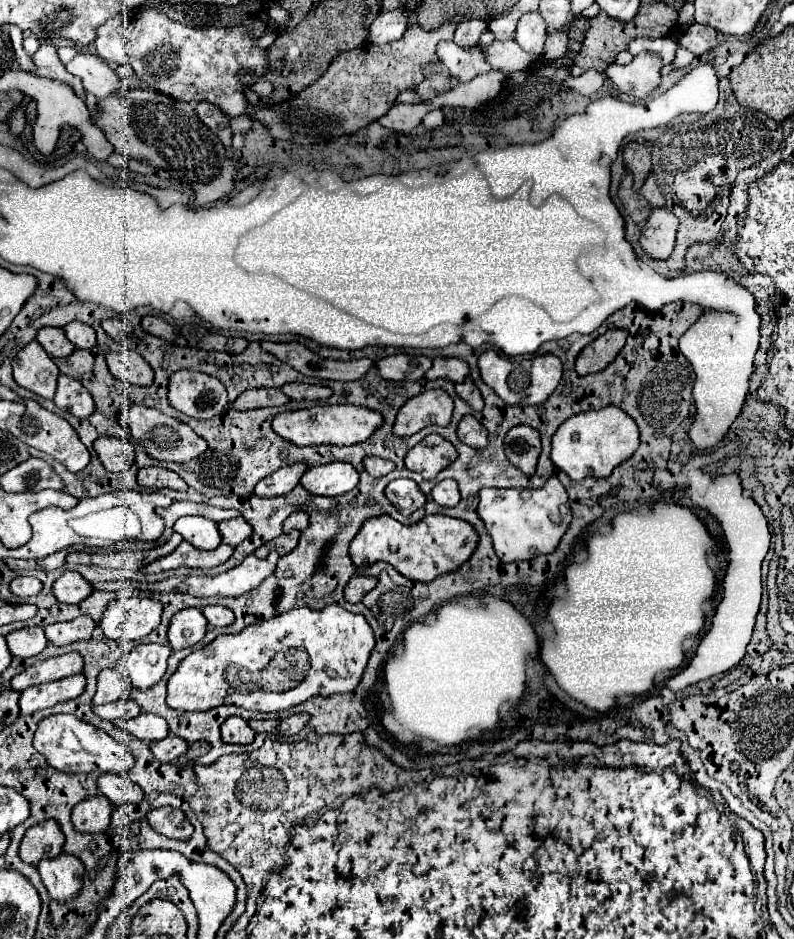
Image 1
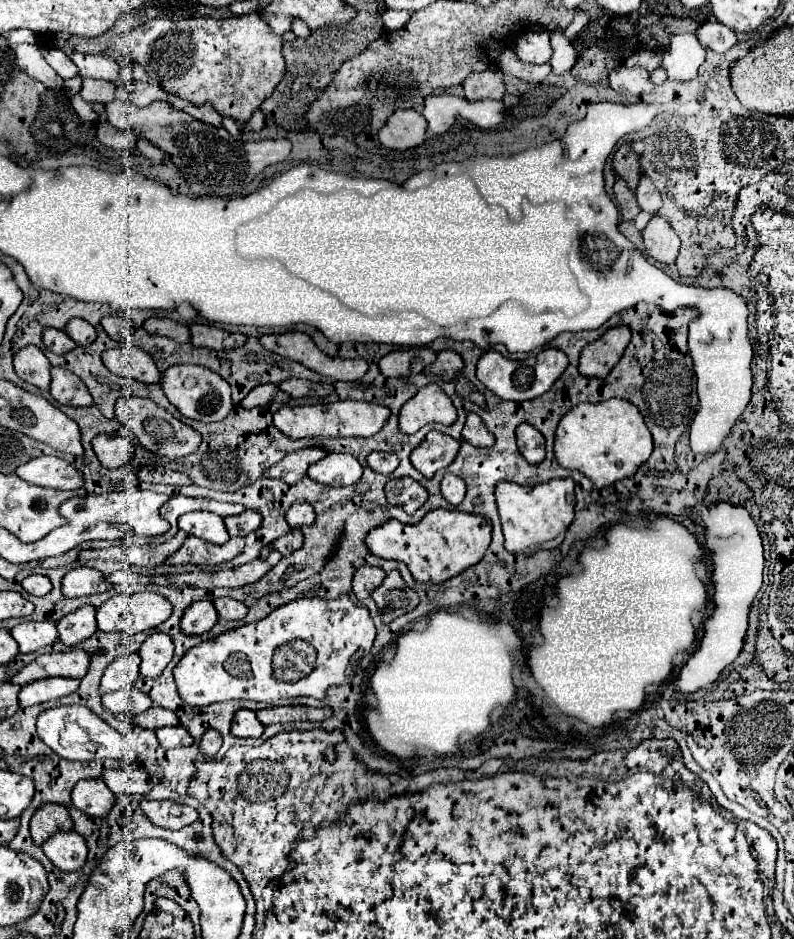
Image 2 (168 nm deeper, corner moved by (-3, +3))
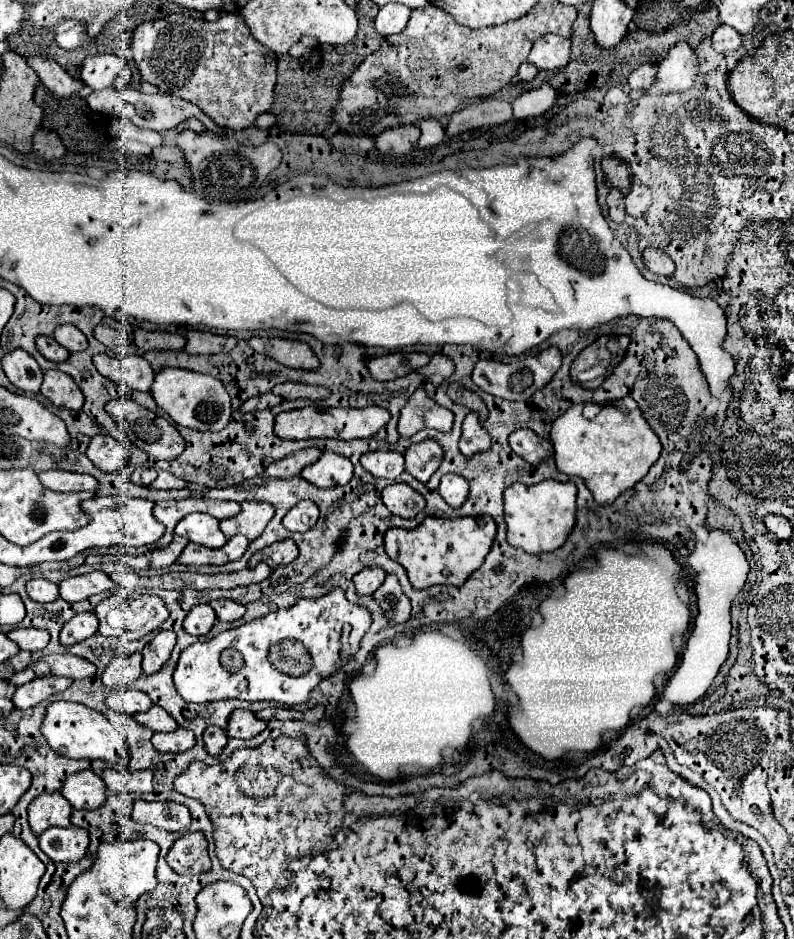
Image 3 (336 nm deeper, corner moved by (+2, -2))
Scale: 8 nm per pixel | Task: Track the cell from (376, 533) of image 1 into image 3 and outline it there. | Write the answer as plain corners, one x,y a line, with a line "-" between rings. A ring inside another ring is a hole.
426,517
416,529
388,529
384,537
386,553
398,561
416,589
432,585
464,585
464,581
484,563
496,537
496,521
486,517
440,519

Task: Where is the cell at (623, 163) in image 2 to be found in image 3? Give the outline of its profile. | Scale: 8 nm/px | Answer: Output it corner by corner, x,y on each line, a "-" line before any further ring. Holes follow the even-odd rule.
604,157
602,159
602,171
606,175
606,181
612,187
618,187
622,191
622,195
630,193
630,173
628,173
628,165
618,159
618,157

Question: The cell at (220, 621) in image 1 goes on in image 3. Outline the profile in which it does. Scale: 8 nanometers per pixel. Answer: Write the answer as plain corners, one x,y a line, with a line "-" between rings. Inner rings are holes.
216,599
210,605
216,611
218,621
238,621
238,619
242,619
242,615
246,611
246,607
242,603
232,601
232,599

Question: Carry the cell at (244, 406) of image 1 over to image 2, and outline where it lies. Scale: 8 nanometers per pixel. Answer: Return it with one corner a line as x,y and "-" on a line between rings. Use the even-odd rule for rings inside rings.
263,384
263,386
255,386
245,396
241,406
243,408
257,408
257,406
263,406
263,404
271,404
275,400
279,400
279,386
277,384

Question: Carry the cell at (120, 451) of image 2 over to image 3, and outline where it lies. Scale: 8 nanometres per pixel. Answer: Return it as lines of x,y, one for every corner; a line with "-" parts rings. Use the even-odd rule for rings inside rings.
94,435
88,445
88,459
106,473
118,471
128,463
128,449
110,435

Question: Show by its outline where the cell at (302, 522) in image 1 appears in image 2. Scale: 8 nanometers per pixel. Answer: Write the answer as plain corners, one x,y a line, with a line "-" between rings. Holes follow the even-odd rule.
303,502
303,504
295,504
289,508
287,512
287,522
291,528
301,528
305,524
313,524
315,522
315,512
313,512
313,506

